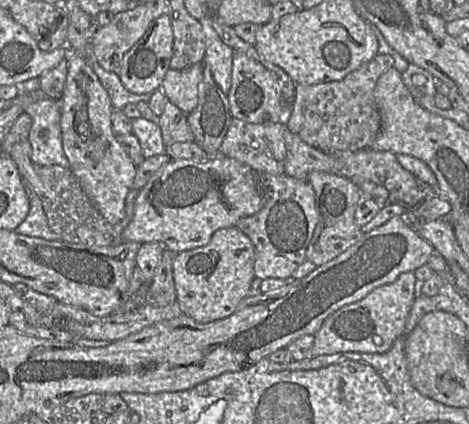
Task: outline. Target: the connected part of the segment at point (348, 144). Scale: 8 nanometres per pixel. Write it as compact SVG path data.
M378 53L340 81L296 84L295 98L287 116L287 128L308 145L324 153L370 148L381 127L374 89L379 77L394 66L394 58Z

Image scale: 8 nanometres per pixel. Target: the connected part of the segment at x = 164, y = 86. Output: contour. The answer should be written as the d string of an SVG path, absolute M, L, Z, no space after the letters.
M196 63L183 70L168 69L161 84L161 91L185 114L198 104L198 87L203 79L203 63Z

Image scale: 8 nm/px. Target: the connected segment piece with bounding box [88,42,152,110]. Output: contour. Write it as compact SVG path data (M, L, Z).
M88 42L88 55L93 60L92 69L108 93L113 109L122 110L127 104L137 104L140 101L148 102L150 100L152 93L132 93L124 87L118 74L104 70L95 58L91 42Z

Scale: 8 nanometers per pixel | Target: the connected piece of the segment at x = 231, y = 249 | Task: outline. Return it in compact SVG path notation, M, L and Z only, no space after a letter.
M237 226L217 230L205 246L176 253L173 279L177 302L183 314L197 322L207 323L234 313L240 302L257 290L255 259L256 250L251 239Z

